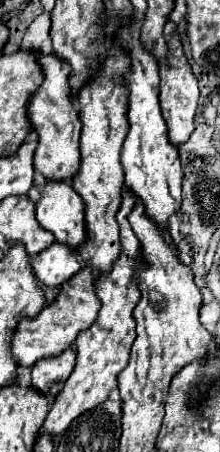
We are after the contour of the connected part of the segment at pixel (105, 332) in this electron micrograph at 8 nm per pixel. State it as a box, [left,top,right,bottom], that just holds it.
[39,187,141,435]

